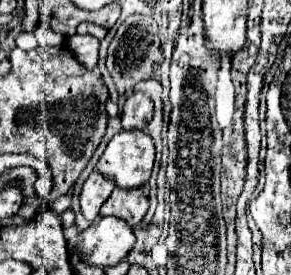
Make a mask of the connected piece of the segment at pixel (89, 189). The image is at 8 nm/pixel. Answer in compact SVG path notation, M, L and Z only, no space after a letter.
M96 170L88 176L88 180L82 186L80 192L80 206L82 206L82 214L88 222L96 220L100 214L100 206L104 204L104 200L110 196L114 188L114 180L106 180L106 176L98 174Z

